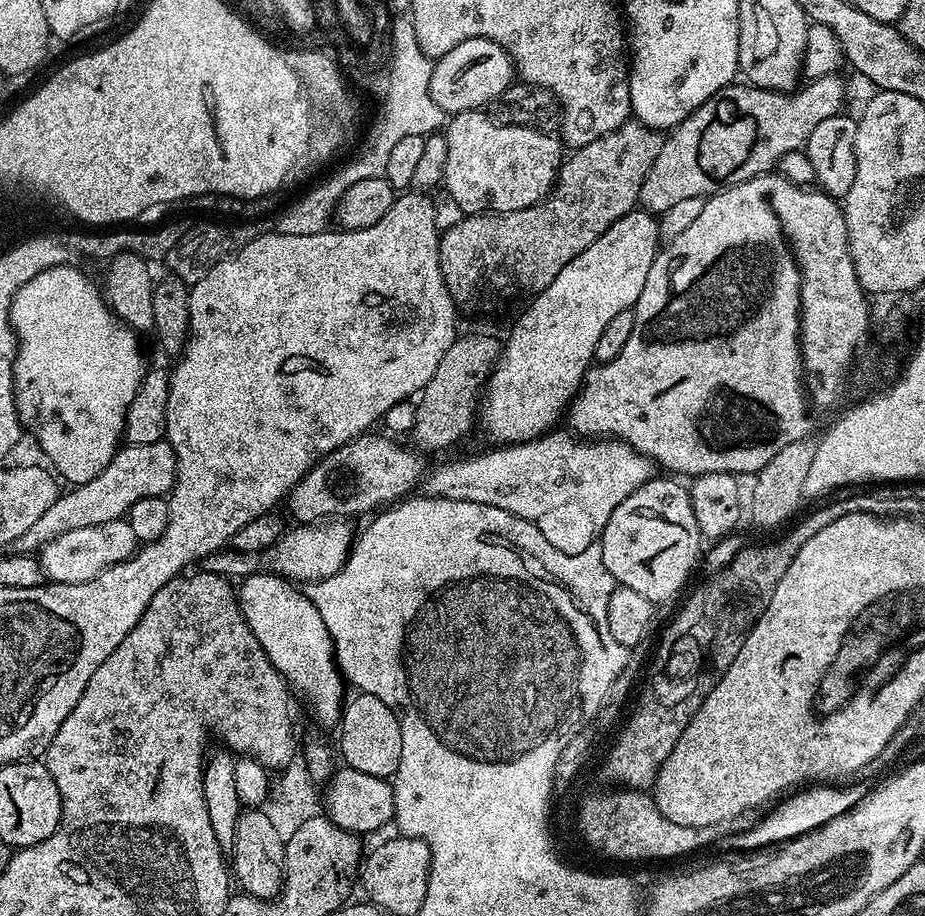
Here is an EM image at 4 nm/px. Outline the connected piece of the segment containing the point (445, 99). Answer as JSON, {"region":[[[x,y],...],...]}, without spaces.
{"region":[[[470,38],[458,42],[454,50],[433,63],[430,74],[430,98],[438,102],[445,114],[474,112],[483,109],[514,83],[514,69],[508,51],[486,38]]]}

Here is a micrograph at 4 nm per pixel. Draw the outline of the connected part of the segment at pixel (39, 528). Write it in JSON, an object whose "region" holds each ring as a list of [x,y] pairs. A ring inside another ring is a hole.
{"region":[[[167,439],[149,444],[128,444],[114,454],[112,461],[90,482],[77,484],[65,491],[42,513],[42,518],[30,526],[30,530],[22,533],[18,542],[10,545],[16,554],[34,554],[53,538],[61,536],[66,530],[82,530],[82,526],[98,526],[102,522],[110,522],[127,517],[130,506],[142,498],[151,496],[167,497],[176,481],[176,455]]]}

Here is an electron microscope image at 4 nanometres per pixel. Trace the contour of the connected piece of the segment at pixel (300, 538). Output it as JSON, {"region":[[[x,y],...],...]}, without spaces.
{"region":[[[342,518],[318,520],[315,524],[295,525],[285,531],[266,554],[269,571],[300,584],[316,583],[332,577],[348,560],[354,543],[354,531]]]}

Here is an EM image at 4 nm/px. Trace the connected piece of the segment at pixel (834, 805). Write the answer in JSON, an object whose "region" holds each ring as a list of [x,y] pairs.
{"region":[[[858,781],[847,783],[850,784],[848,786],[815,784],[799,789],[787,795],[782,801],[779,801],[770,810],[773,811],[758,824],[748,830],[730,835],[723,840],[722,844],[728,849],[726,851],[739,854],[747,851],[756,851],[760,848],[773,847],[787,840],[792,840],[794,837],[801,836],[804,833],[810,833],[825,825],[826,822],[833,821],[834,818],[838,818],[848,812],[865,797],[869,791],[869,787],[856,782]]]}

